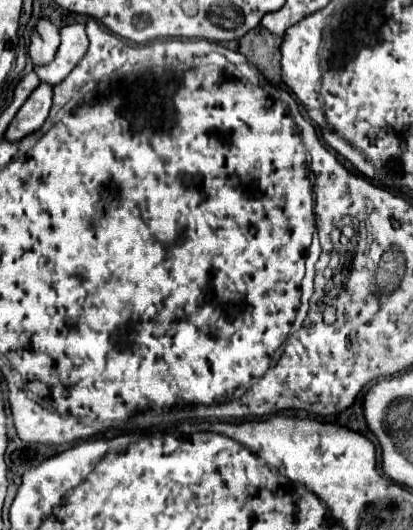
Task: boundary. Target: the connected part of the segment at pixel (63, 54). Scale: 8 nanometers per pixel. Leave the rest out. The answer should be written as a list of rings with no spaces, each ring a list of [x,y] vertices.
[[[84,24],[64,26],[60,34],[62,34],[62,42],[54,62],[50,62],[50,66],[38,66],[38,70],[34,70],[40,82],[46,82],[50,86],[60,84],[74,70],[74,66],[84,58],[88,50],[88,36]]]

